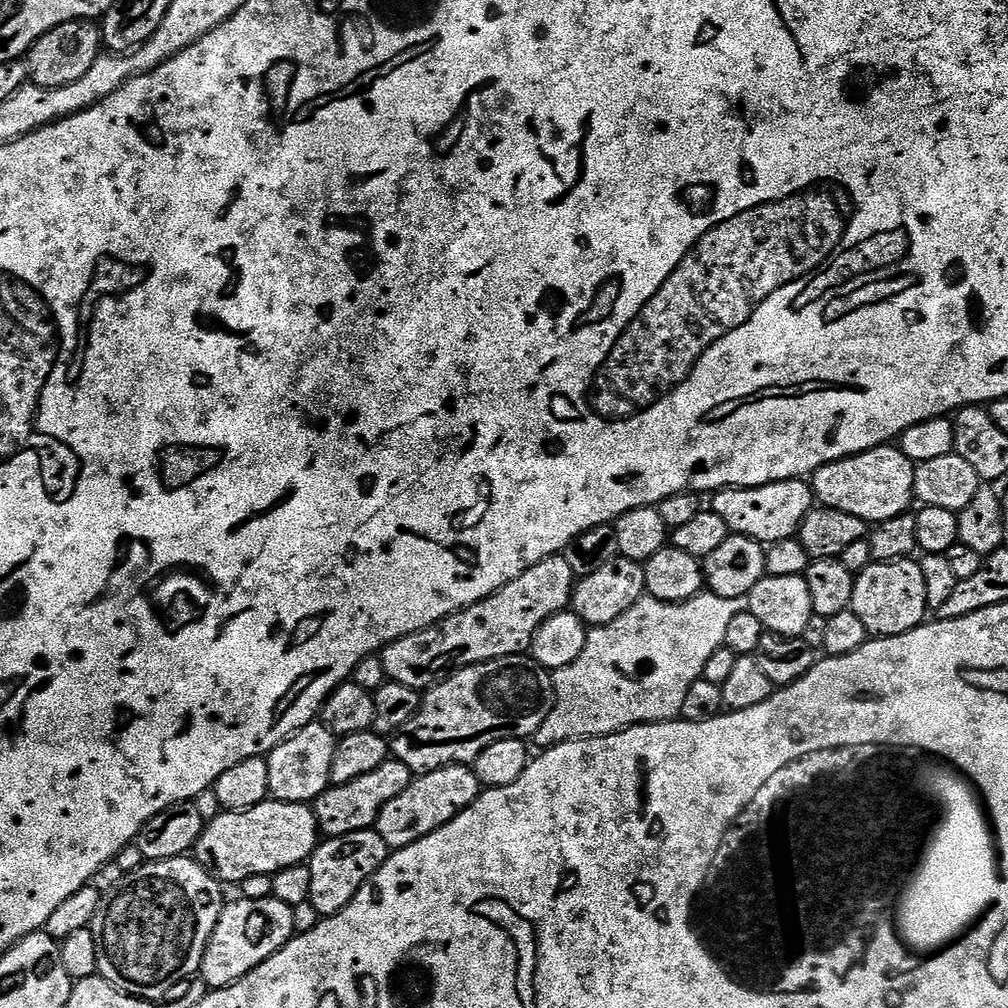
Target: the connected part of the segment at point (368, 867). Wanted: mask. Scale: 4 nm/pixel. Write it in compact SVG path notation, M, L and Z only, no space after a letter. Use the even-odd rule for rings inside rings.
M375 827L354 830L354 834L329 836L321 839L307 861L310 870L310 894L308 901L322 918L343 910L358 894L365 882L372 879L388 860L390 849L376 833Z

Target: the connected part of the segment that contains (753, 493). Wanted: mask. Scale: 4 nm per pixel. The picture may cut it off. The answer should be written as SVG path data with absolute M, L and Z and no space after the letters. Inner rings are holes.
M807 479L783 480L757 488L721 488L711 497L710 510L726 522L729 533L745 536L765 546L774 542L793 539L800 531L800 524L807 518L814 507L814 493L811 483Z

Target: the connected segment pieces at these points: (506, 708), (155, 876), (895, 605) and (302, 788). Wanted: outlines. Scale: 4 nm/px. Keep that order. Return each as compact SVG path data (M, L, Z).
M521 654L494 658L481 664L467 664L445 675L439 682L423 693L420 708L390 737L390 752L395 759L410 766L413 774L433 772L448 764L471 765L494 742L502 738L527 741L546 722L554 699L554 676L549 669L532 659L531 655Z
M191 855L149 860L138 870L126 872L119 888L111 893L112 901L109 904L107 901L102 912L104 936L102 932L99 975L132 996L143 996L153 1002L163 1001L179 980L187 981L199 973L208 940L214 934L214 926L218 926L218 918L226 903L223 890L221 881Z
M912 558L881 564L873 562L856 576L850 611L858 614L862 626L876 638L906 634L925 623L927 616L924 615L929 615L930 609L926 602L926 578L922 578L919 563Z
M313 722L302 726L290 734L278 746L268 753L270 770L269 797L291 804L311 805L332 784L330 766L334 766L334 750L337 737L322 722Z

